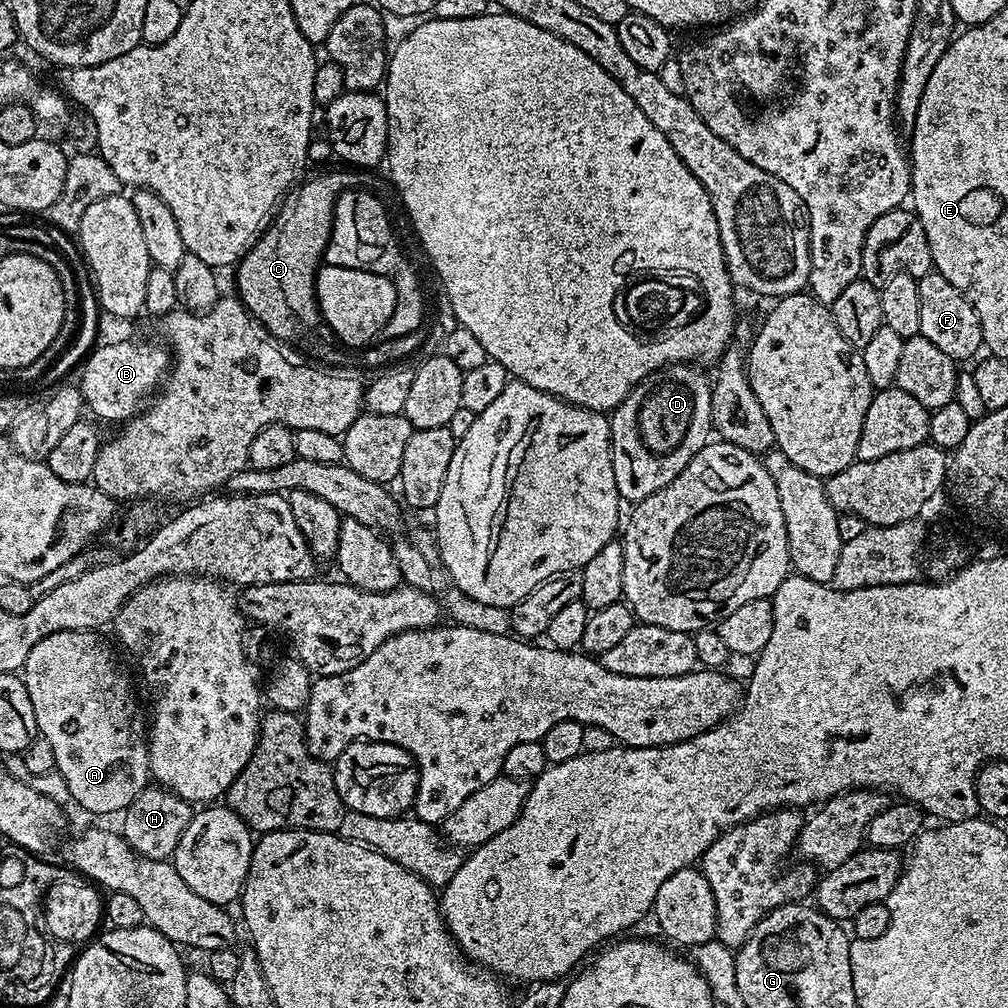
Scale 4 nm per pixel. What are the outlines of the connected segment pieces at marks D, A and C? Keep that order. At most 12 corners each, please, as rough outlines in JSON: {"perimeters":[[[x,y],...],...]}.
{"perimeters":[[[681,362],[610,413],[621,501],[650,498],[709,443],[712,385]],[[95,631],[22,669],[75,806],[123,813],[150,784],[146,720]],[[361,173],[297,183],[234,268],[240,303],[316,362],[316,273]]]}

